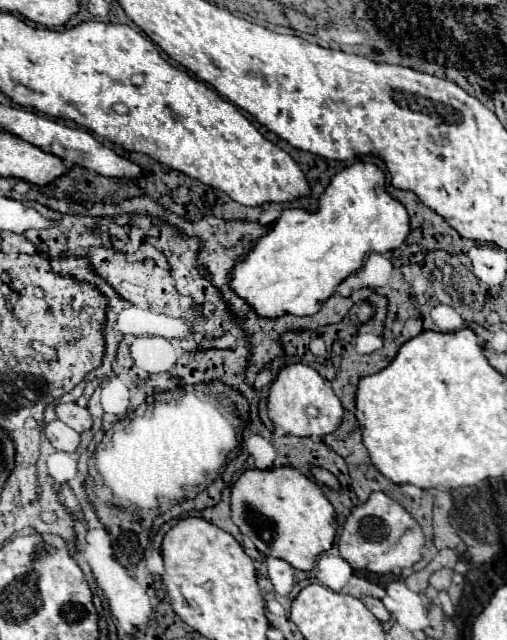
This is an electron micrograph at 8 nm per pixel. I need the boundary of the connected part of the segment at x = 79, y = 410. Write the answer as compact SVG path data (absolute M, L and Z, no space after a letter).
M74 402L72 404L58 404L56 414L58 414L58 420L62 420L70 428L74 428L76 432L86 432L92 428L90 412Z

